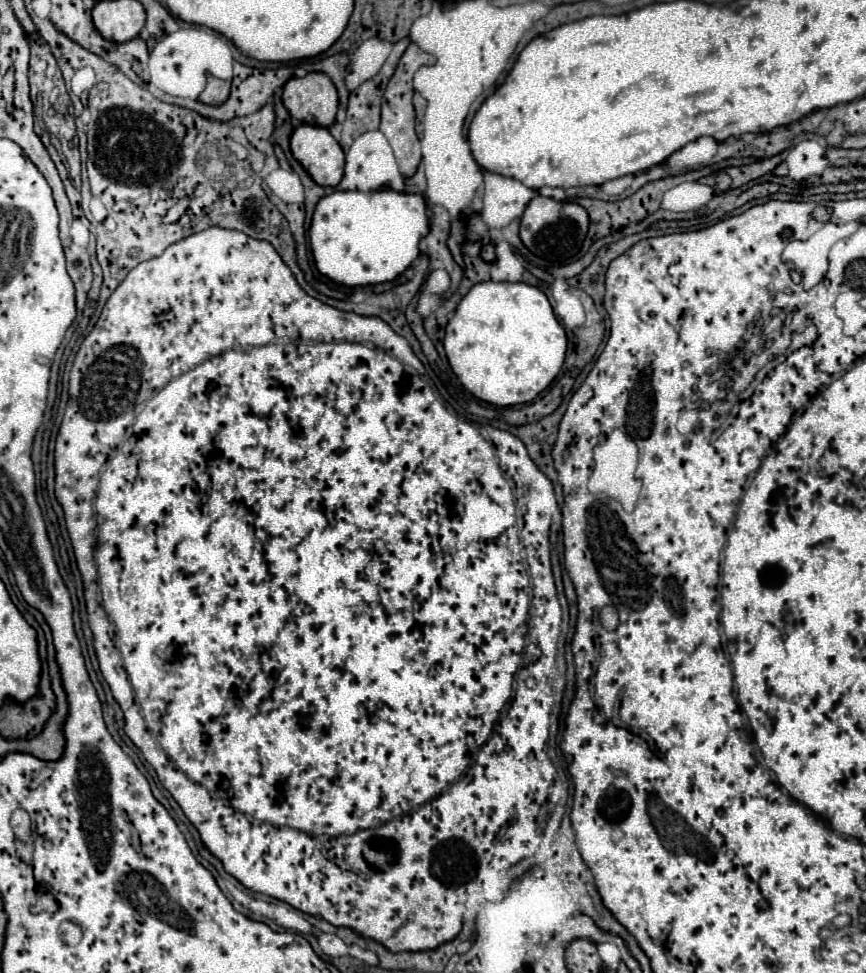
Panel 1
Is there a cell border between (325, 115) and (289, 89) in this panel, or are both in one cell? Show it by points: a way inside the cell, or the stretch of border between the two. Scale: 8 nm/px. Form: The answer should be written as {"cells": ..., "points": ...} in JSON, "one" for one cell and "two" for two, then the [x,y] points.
{"cells":"one","points":[[325,101]]}

